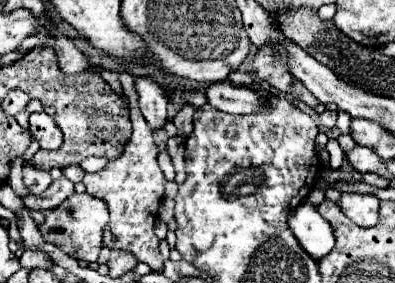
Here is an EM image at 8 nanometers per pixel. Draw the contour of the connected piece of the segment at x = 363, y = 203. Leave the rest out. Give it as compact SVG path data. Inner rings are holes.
M341 194L337 200L337 206L341 212L351 218L357 226L361 228L371 228L377 224L377 210L379 210L379 200L375 196L365 196L365 194Z

